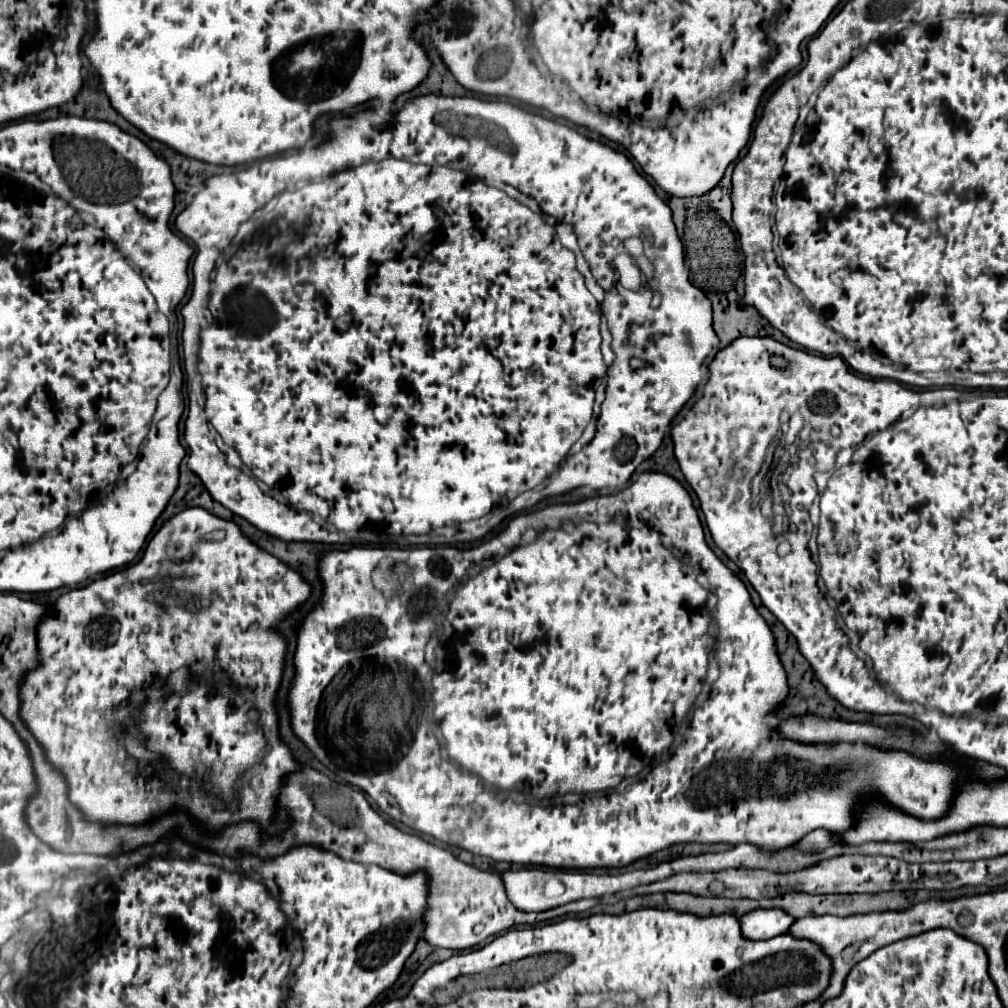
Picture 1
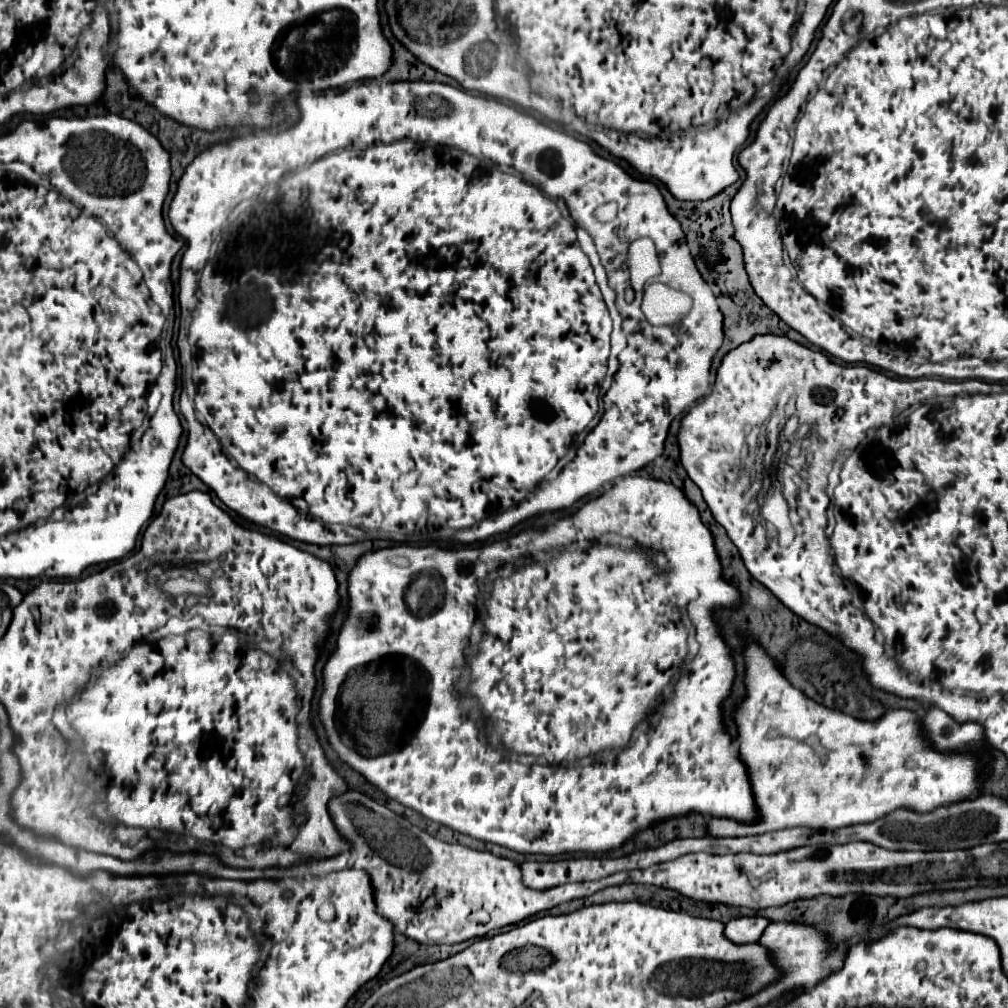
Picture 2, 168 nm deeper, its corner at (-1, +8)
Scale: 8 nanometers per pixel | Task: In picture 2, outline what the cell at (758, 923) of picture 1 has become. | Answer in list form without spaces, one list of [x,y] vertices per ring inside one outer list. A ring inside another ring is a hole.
[[[739,917],[731,919],[725,925],[725,937],[733,941],[735,945],[745,945],[745,943],[755,943],[763,929],[769,925],[765,917]]]

